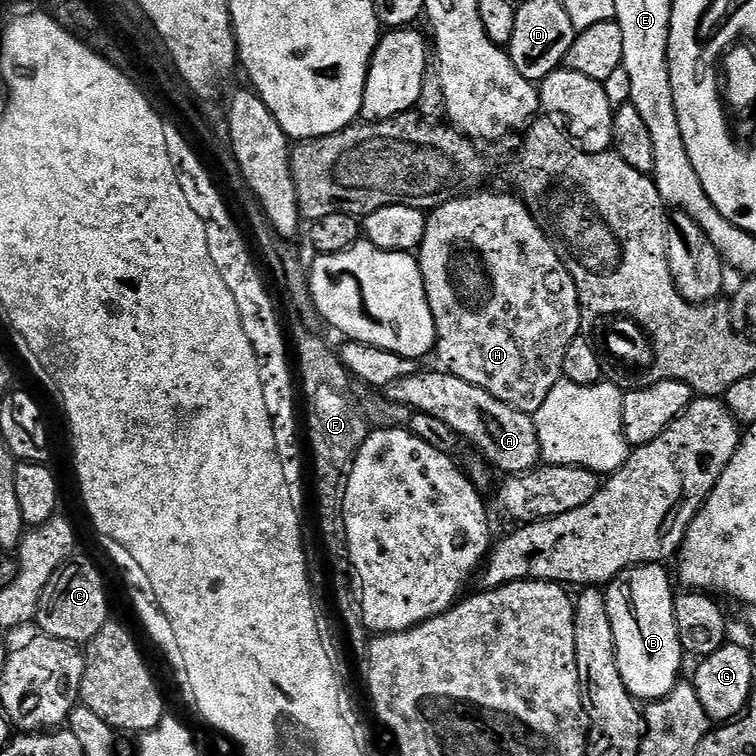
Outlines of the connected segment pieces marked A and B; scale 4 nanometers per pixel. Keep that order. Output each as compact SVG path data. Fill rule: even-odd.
M418 370L413 376L396 380L386 389L387 399L407 405L413 413L425 412L446 422L467 443L469 440L478 451L484 452L485 458L504 474L531 472L541 463L536 421L529 413L506 406L494 394L462 378L440 372Z
M639 564L615 576L606 588L618 674L622 674L628 693L640 702L655 702L669 696L681 683L680 667L686 661L676 625L676 596L666 569L664 564Z

